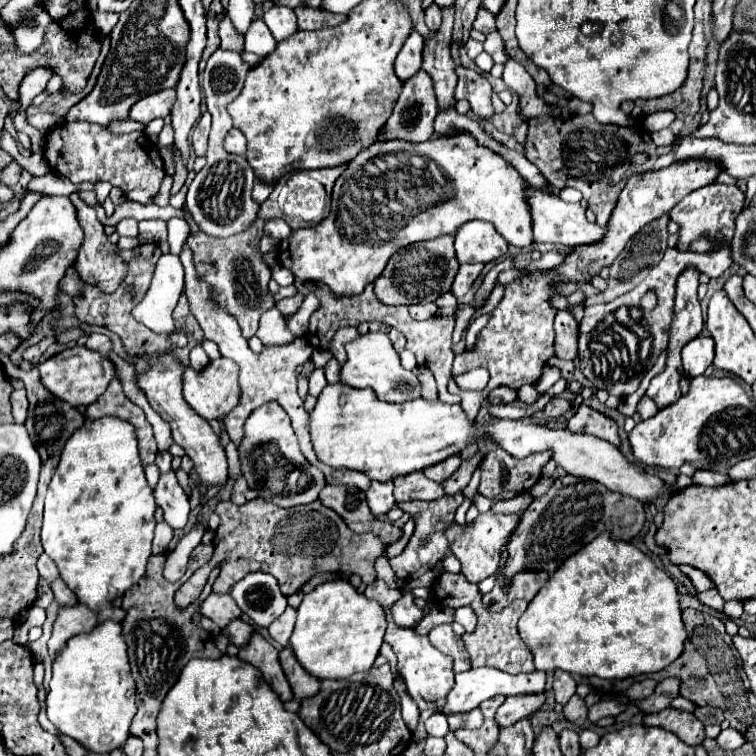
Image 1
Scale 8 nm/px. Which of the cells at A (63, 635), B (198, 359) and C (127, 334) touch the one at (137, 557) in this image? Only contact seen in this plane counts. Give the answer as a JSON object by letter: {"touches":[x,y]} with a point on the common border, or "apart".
{"A":{"touches":[91,608]},"B":"apart","C":"apart"}

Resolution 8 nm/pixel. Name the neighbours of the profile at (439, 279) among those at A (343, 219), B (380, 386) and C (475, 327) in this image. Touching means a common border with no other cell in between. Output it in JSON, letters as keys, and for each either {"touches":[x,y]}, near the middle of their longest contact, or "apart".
{"A":{"touches":[409,245]},"B":"apart","C":"apart"}

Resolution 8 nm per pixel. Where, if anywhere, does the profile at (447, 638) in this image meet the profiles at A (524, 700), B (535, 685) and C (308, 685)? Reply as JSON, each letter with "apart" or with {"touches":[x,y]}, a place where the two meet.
{"A":"apart","B":{"touches":[463,671]},"C":"apart"}

